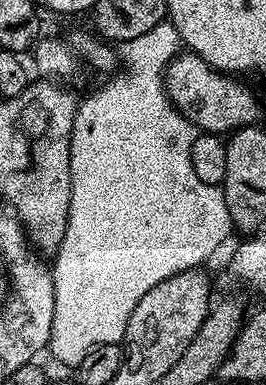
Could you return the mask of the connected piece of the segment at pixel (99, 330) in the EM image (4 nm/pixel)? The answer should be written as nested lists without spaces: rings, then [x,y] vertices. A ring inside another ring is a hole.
[[[167,21],[148,29],[141,37],[132,37],[132,41],[121,44],[120,63],[121,70],[109,76],[106,83],[95,95],[90,95],[79,102],[76,109],[76,117],[72,125],[72,137],[70,138],[70,172],[72,173],[72,197],[68,209],[68,229],[64,233],[64,241],[60,245],[57,255],[52,259],[52,274],[54,277],[54,316],[52,317],[52,333],[48,344],[48,355],[51,355],[58,363],[70,369],[76,369],[80,361],[96,345],[105,343],[121,344],[126,337],[126,326],[132,317],[132,309],[140,305],[140,297],[148,293],[160,281],[168,281],[168,277],[176,277],[185,271],[193,271],[203,266],[206,255],[214,255],[218,251],[218,243],[222,243],[229,237],[230,231],[235,230],[226,198],[219,185],[204,185],[200,177],[192,169],[192,141],[196,134],[193,123],[189,123],[174,107],[174,102],[166,95],[164,86],[164,72],[170,60],[179,54],[183,46],[178,31],[173,23]]]

